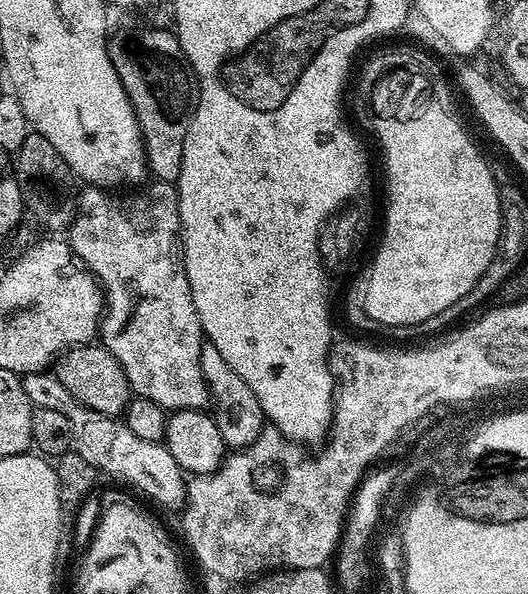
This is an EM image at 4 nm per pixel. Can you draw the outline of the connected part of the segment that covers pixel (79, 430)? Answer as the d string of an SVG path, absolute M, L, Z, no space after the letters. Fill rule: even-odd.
M56 374L26 375L21 379L21 384L34 408L59 409L68 415L73 426L76 454L96 467L102 476L114 475L115 478L126 479L129 483L149 483L150 497L165 507L180 508L186 502L186 472L181 470L175 457L171 457L169 448L162 442L152 443L143 441L143 437L135 437L135 433L131 433L131 429L120 418L86 411L70 397L67 389L63 389Z

